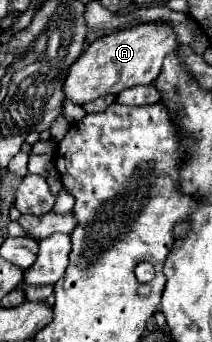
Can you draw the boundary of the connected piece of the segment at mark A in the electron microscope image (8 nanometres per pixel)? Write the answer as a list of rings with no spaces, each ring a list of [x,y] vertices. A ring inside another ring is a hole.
[[[166,22],[156,24],[134,24],[116,30],[108,36],[94,40],[80,58],[70,66],[68,78],[64,82],[64,94],[74,104],[92,102],[106,94],[118,94],[124,88],[138,84],[152,84],[162,70],[162,62],[178,48],[176,32]]]

